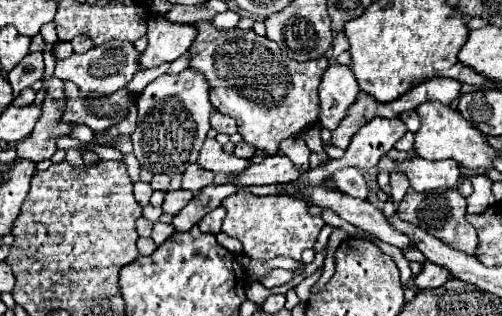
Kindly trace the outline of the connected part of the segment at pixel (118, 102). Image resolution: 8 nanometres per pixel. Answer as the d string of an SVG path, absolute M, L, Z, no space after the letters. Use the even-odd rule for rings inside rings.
M65 81L65 97L65 123L85 123L93 131L103 131L127 115L127 89L111 95L95 95L83 93L71 81Z

